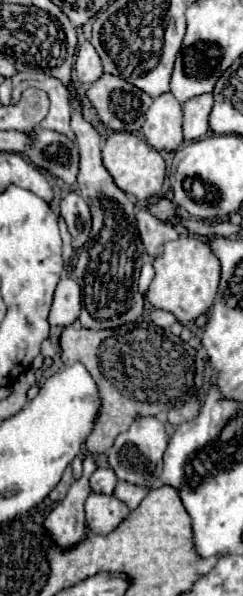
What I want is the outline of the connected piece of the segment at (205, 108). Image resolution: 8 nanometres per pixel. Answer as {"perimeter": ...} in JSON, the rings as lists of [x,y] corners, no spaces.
{"perimeter":[[[202,94],[196,98],[190,98],[182,110],[184,110],[184,140],[196,140],[202,136],[208,136],[210,126],[208,126],[208,116],[212,110],[212,94]]]}

